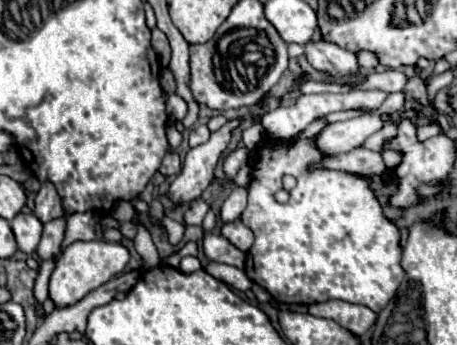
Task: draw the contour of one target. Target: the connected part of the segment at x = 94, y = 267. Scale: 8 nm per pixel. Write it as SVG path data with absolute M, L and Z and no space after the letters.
M98 239L72 243L64 251L64 255L60 257L60 261L56 263L56 267L50 275L48 291L50 291L52 303L56 305L56 309L70 307L70 305L78 303L84 295L88 295L90 291L94 291L102 283L106 283L112 277L116 277L118 273L122 273L126 263L128 263L128 249L118 245L118 243L104 243Z

